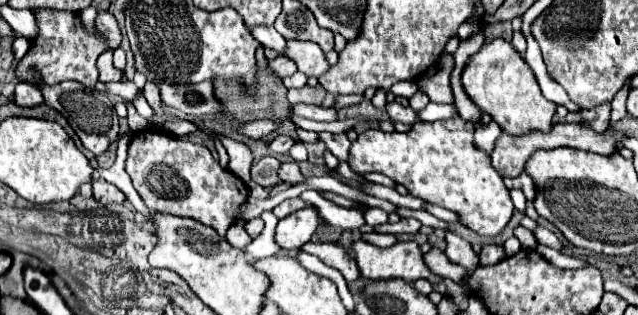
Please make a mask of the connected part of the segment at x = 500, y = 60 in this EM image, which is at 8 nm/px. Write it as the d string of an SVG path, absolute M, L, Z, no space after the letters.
M504 38L484 42L482 50L470 58L462 70L462 84L472 102L492 116L506 134L526 134L530 130L548 130L554 122L556 104L546 100L532 68Z

